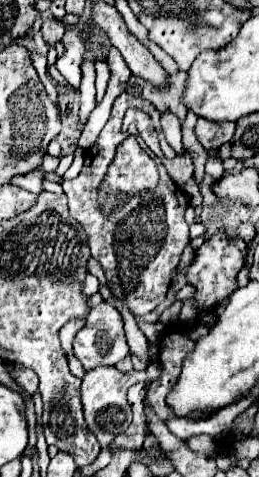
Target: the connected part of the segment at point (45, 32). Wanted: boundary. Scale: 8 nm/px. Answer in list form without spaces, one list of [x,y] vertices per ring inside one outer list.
[[[48,18],[48,20],[42,22],[42,36],[44,36],[44,40],[46,40],[50,46],[54,46],[54,44],[62,38],[64,30],[66,30],[66,28],[64,28],[64,22],[62,22],[62,20]]]

